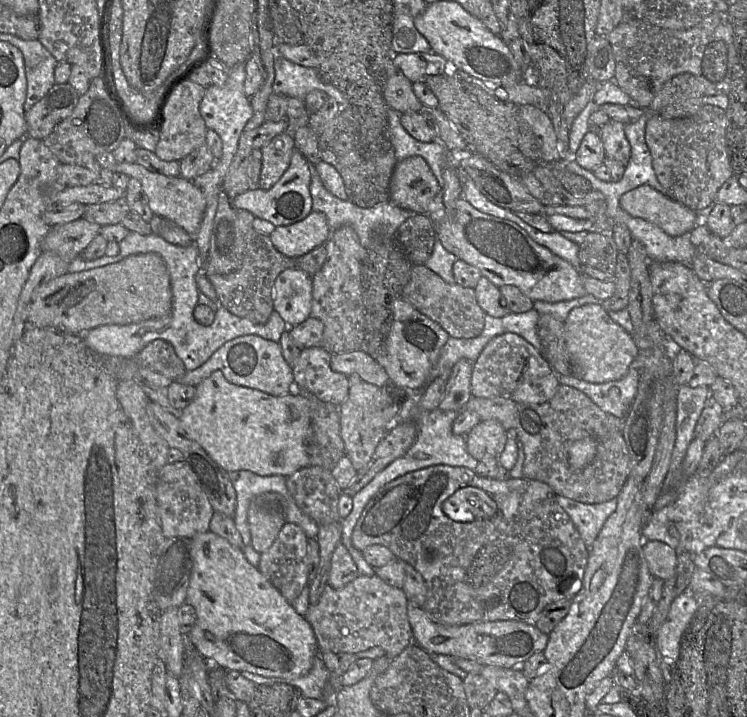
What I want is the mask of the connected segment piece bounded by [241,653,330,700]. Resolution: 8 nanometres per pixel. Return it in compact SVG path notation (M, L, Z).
M320 653L313 659L310 671L298 678L264 677L250 672L241 672L241 675L248 680L258 684L284 683L299 689L304 698L323 699L325 688L330 677L330 671L323 663Z

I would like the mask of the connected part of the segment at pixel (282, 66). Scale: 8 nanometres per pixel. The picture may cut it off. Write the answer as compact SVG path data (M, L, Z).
M278 53L274 58L274 70L273 92L276 94L303 101L309 92L320 90L342 108L350 107L344 95L333 85L325 83L316 69L295 64Z

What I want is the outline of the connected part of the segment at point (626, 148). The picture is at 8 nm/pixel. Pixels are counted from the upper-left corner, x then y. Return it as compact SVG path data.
M610 119L599 127L597 132L603 143L606 157L626 166L630 160L631 147L624 133L624 124Z

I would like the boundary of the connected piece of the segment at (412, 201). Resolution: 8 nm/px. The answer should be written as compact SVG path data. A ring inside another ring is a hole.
M411 156L397 162L390 181L390 202L428 215L441 207L441 198L442 188L423 158Z

